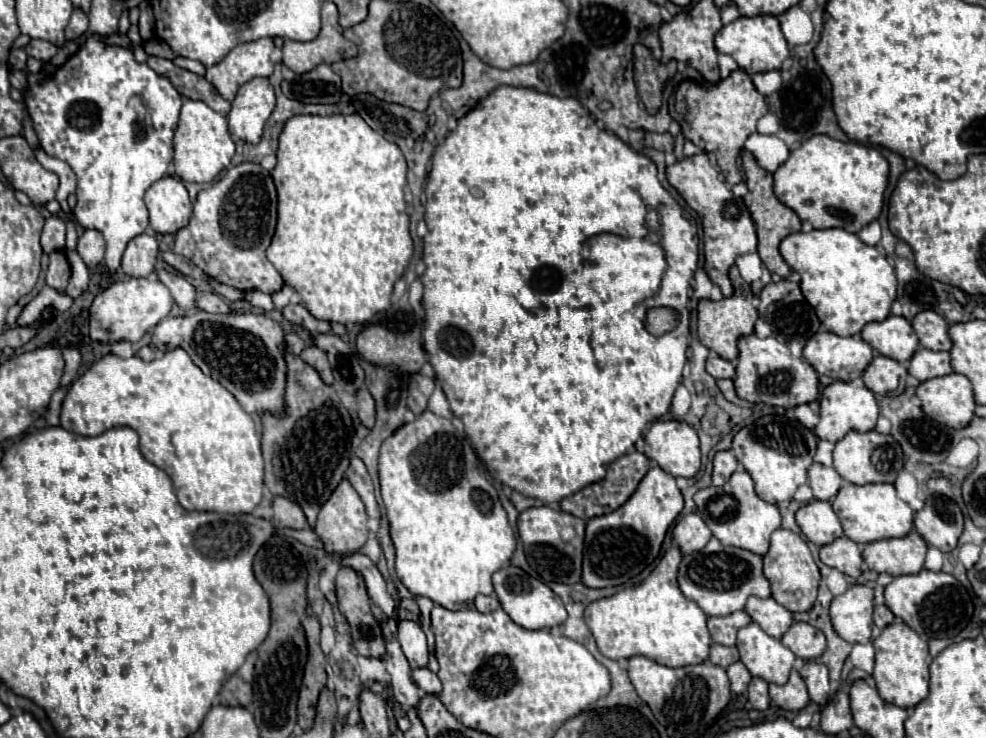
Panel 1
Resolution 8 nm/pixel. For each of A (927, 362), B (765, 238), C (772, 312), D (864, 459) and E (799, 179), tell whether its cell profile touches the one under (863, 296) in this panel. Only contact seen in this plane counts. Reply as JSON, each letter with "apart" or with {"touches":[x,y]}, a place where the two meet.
{"A":"apart","B":{"touches":[780,252]},"C":{"touches":[810,305]},"D":"apart","E":{"touches":[836,227]}}

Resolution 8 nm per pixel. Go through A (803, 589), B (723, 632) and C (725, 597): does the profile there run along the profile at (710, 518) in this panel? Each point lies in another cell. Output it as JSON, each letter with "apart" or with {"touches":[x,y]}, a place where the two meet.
{"A":{"touches":[769,540]},"B":"apart","C":{"touches":[736,547]}}

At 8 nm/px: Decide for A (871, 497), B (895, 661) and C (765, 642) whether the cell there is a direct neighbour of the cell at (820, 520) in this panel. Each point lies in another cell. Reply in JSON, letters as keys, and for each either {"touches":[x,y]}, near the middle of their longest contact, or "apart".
{"A":{"touches":[837,516]},"B":"apart","C":"apart"}

